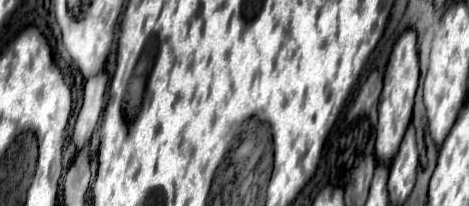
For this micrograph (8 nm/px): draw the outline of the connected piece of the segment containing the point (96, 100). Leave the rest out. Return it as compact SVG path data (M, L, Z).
M98 72L90 76L84 84L84 102L82 102L82 108L80 108L76 126L74 126L74 136L72 136L78 150L90 142L94 126L100 120L100 114L104 108L106 86L108 86L106 72Z

